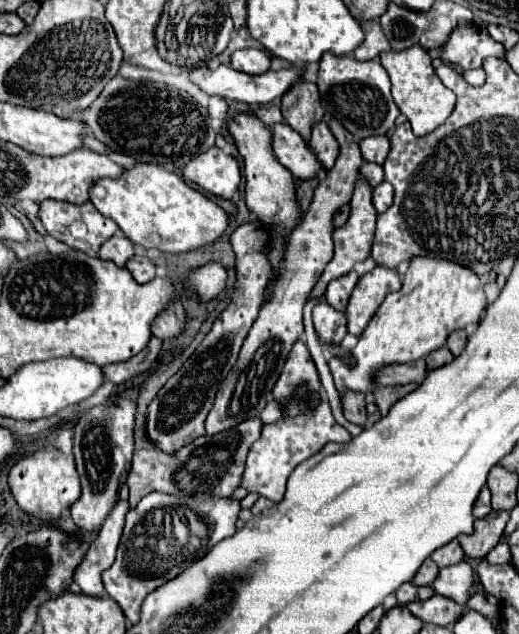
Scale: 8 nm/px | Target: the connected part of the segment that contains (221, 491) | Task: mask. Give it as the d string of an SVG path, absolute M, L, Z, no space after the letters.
M256 417L256 419L246 419L238 427L222 431L218 435L198 437L196 441L184 445L172 455L156 447L136 451L126 481L130 489L130 507L152 491L190 497L194 501L206 501L208 497L230 497L242 479L246 455L252 443L258 441L260 429L262 429L262 421Z

